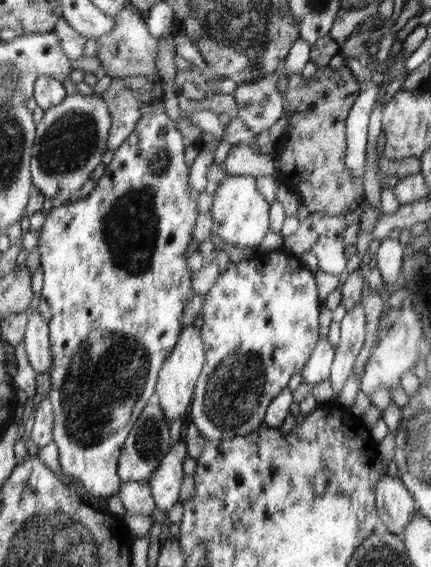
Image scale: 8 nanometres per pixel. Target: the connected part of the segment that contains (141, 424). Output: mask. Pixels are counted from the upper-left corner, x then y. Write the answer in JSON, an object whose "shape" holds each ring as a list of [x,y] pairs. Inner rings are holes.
{"shape":[[[157,401],[148,404],[143,414],[140,414],[139,418],[136,419],[135,426],[132,427],[131,434],[127,436],[126,444],[124,444],[122,456],[118,462],[118,475],[122,482],[148,482],[152,476],[152,471],[160,465],[162,457],[172,449],[169,423]]]}

